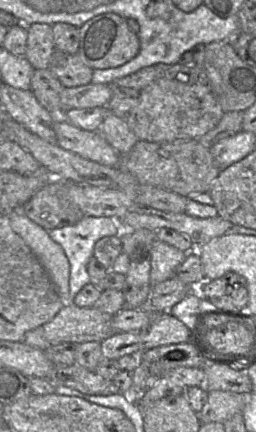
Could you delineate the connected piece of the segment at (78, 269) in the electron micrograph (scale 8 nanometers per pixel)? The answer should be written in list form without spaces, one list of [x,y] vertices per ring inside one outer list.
[[[84,216],[74,225],[47,231],[50,238],[61,245],[68,258],[68,302],[73,302],[75,295],[90,282],[87,265],[93,255],[95,243],[102,237],[121,234],[119,218]]]

